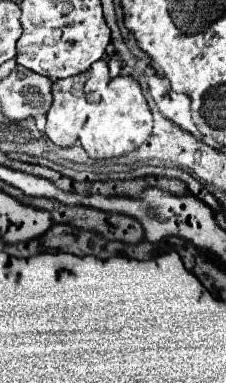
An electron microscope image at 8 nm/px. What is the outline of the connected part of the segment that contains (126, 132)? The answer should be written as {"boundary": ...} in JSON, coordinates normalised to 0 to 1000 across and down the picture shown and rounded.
{"boundary":[[[522,198],[504,209],[487,204],[487,219],[442,235],[442,256],[425,256],[389,292],[389,308],[372,313],[372,329],[345,339],[345,368],[398,413],[469,418],[602,392],[664,360],[664,350],[673,292],[646,256],[628,251],[611,214],[575,198]]]}

